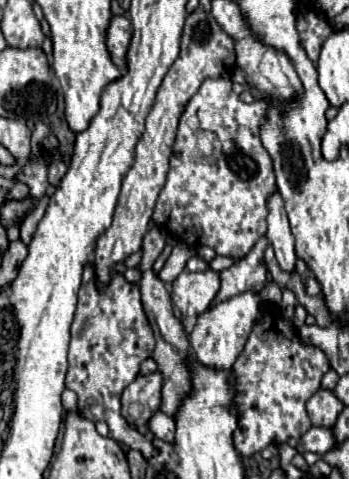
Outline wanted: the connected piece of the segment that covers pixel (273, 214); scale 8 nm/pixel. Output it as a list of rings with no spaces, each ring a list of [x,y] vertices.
[[[275,192],[269,198],[267,206],[269,206],[269,216],[267,216],[267,234],[265,236],[269,238],[271,246],[275,248],[275,256],[277,256],[281,270],[295,272],[295,262],[297,262],[295,244],[293,244],[289,220],[287,220],[279,192]]]

